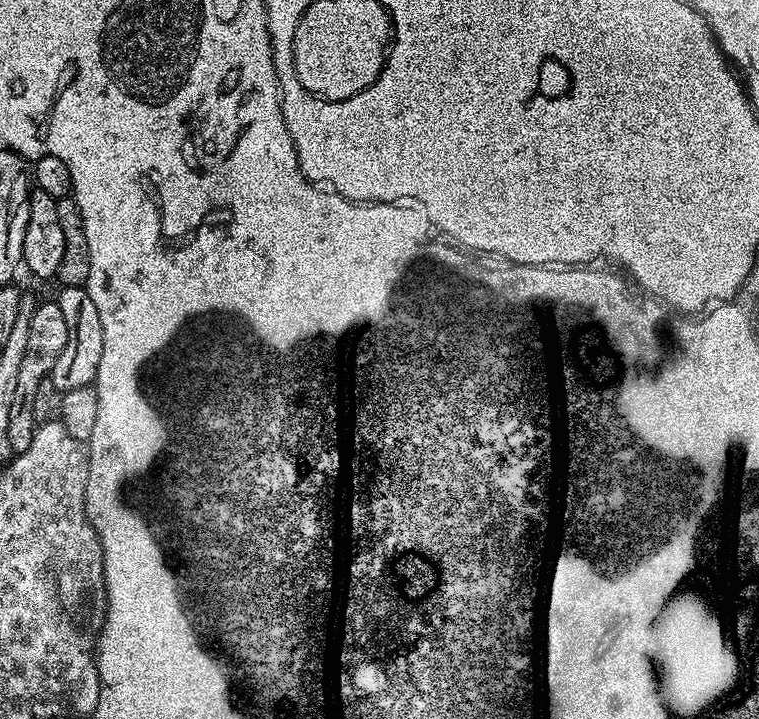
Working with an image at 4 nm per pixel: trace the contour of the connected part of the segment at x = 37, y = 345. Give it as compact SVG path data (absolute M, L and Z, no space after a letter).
M55 299L37 303L30 318L30 338L26 341L26 354L22 357L22 366L18 369L18 387L14 393L14 407L10 410L10 446L13 453L30 450L30 442L37 430L32 403L34 393L45 378L51 377L54 362L66 346L66 318L62 318L62 306Z

